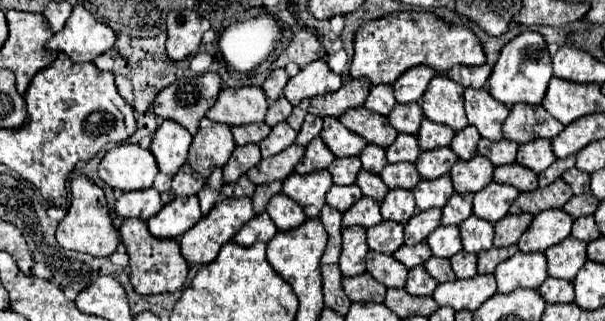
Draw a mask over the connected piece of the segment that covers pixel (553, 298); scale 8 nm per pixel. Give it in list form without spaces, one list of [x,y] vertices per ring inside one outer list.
[[[547,278],[541,288],[539,288],[541,296],[545,298],[547,304],[567,304],[575,300],[575,292],[573,292],[573,282],[571,280],[559,280],[559,278]]]

